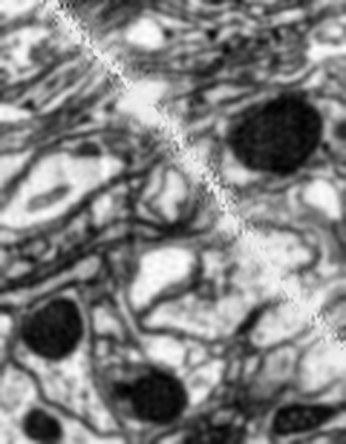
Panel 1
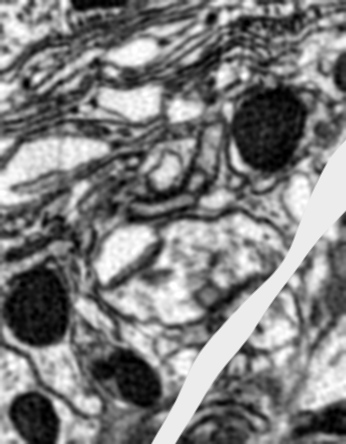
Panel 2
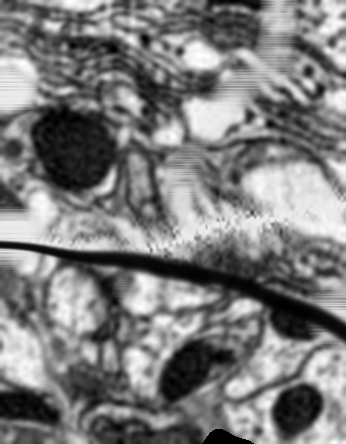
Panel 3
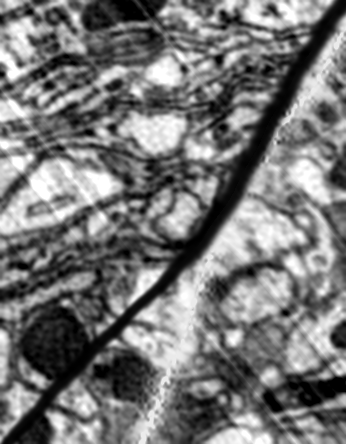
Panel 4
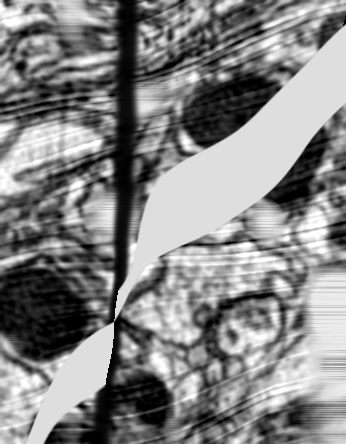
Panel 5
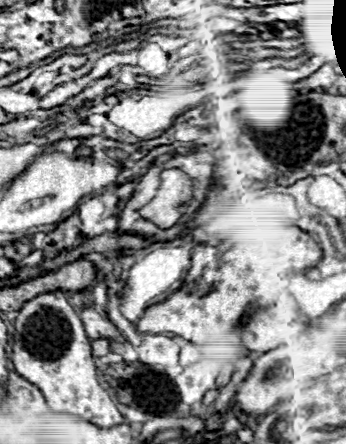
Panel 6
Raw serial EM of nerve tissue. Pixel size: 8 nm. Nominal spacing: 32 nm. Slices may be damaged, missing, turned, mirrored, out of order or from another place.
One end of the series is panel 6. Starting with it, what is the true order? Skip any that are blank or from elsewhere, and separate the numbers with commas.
6, 1, 4, 3, 2, 5

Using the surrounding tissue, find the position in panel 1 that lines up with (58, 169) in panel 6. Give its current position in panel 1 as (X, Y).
(62, 168)

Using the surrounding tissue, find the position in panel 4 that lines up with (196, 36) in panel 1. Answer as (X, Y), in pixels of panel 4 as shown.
(207, 66)

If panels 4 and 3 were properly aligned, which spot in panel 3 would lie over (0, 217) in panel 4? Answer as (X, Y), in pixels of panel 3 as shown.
(344, 225)

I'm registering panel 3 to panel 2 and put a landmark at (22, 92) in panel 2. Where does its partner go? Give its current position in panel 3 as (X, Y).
(323, 101)

